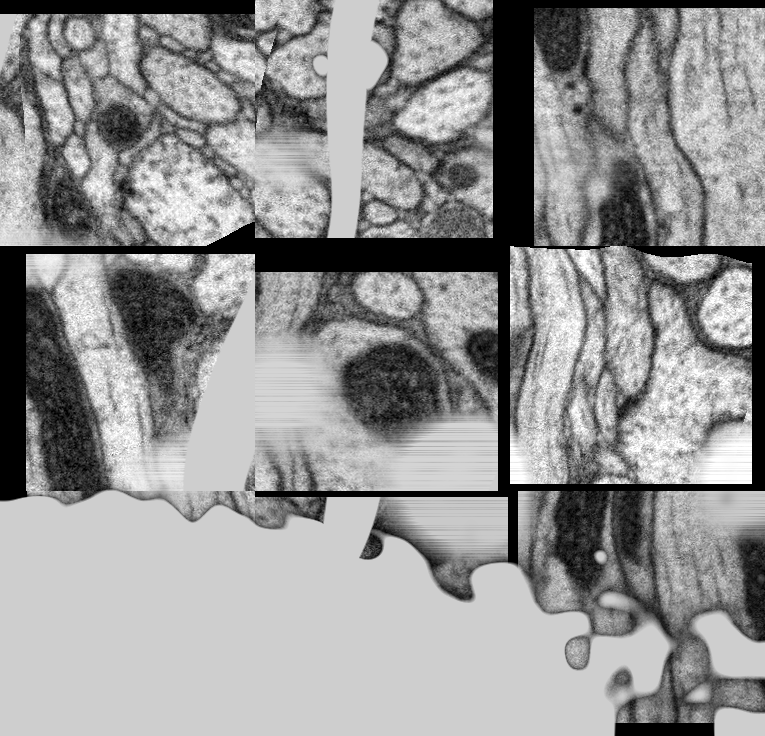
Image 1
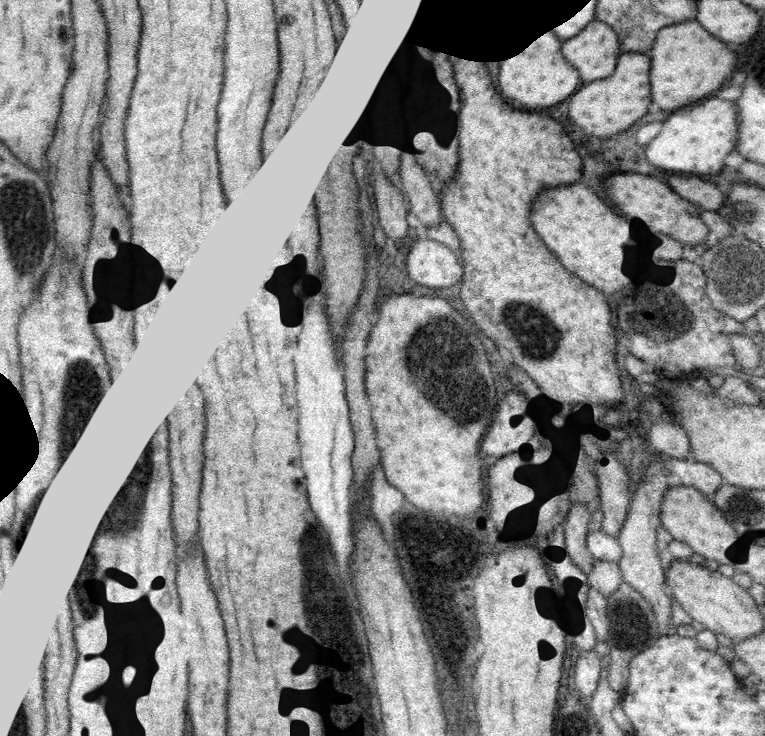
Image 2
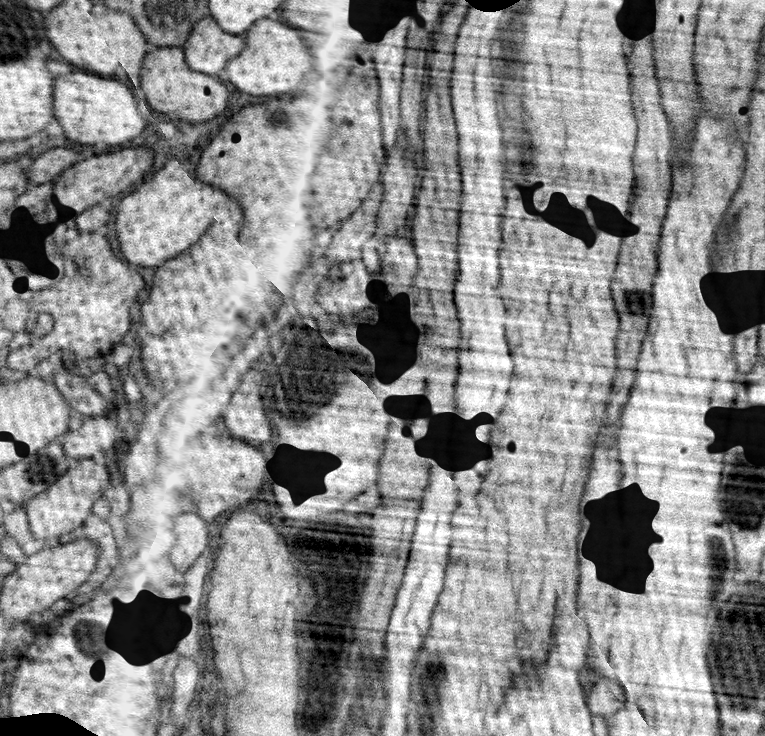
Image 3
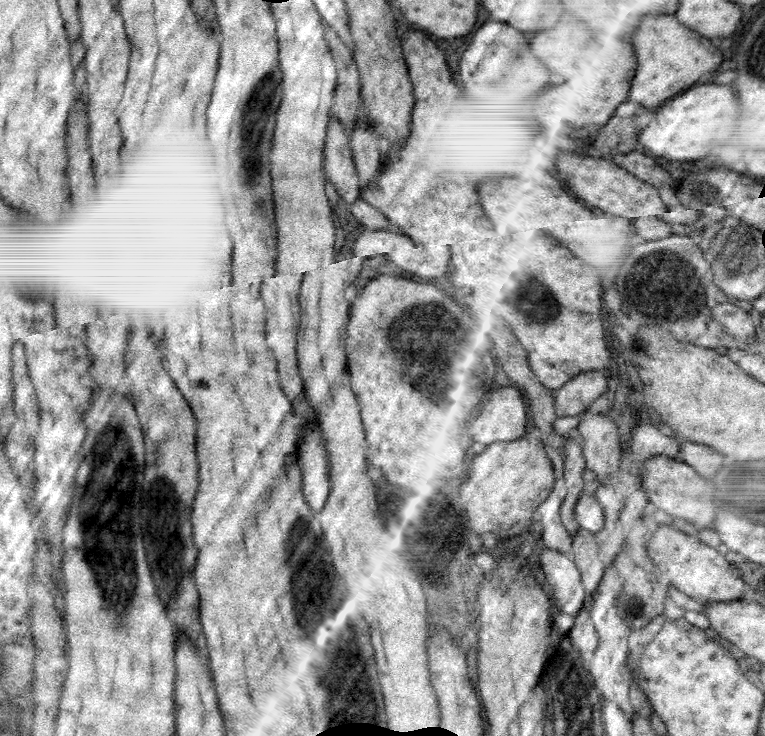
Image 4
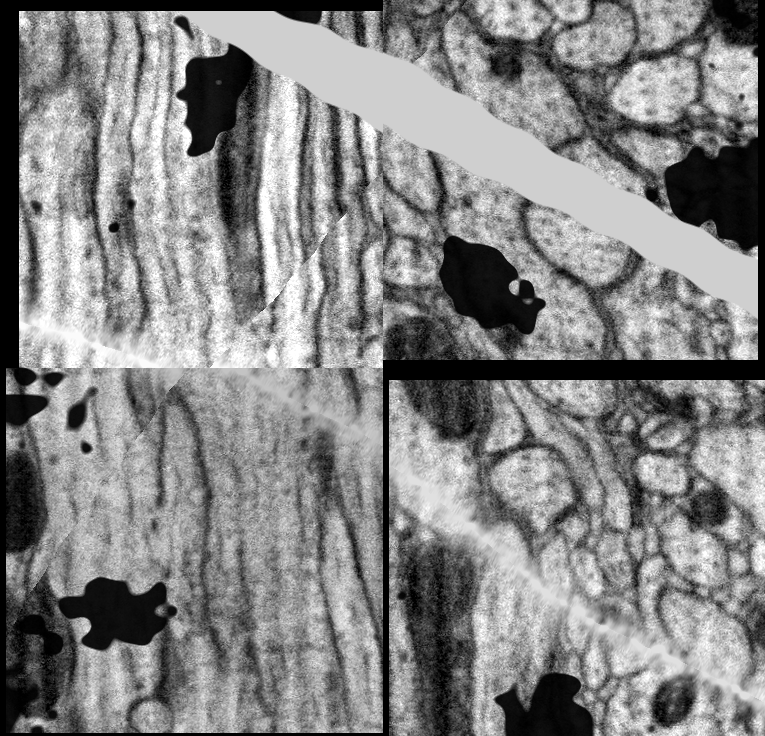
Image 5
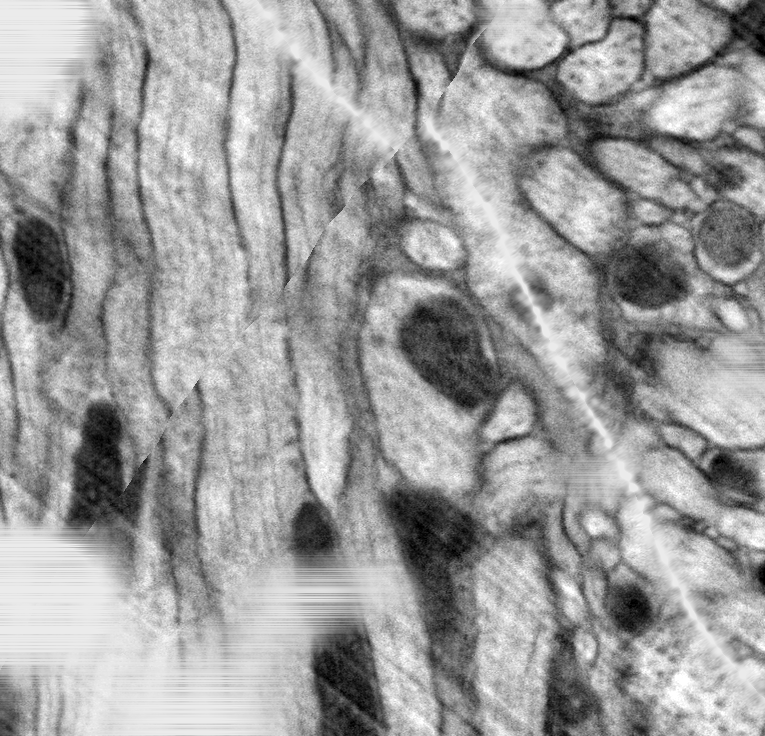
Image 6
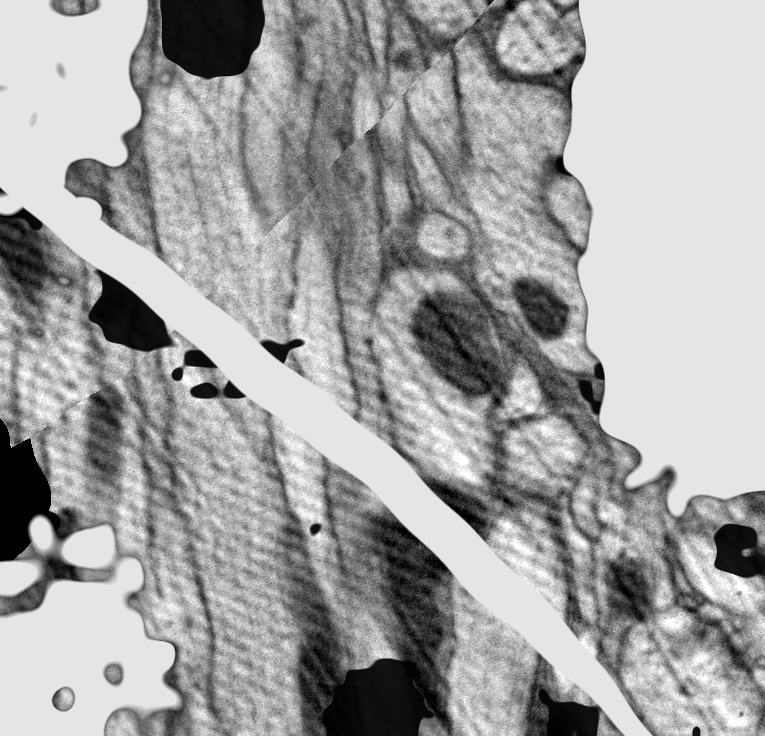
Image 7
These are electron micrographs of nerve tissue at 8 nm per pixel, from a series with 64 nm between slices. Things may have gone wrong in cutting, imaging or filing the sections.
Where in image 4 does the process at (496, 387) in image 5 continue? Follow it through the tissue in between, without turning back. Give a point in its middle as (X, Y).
(503, 418)

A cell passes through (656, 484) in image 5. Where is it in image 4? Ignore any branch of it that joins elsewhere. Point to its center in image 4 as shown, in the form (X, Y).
(706, 461)

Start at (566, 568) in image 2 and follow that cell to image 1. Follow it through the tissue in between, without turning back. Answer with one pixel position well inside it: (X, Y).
(40, 53)

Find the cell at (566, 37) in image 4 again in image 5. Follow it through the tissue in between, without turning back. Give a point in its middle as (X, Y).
(569, 0)

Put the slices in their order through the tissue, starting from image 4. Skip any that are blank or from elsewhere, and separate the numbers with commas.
4, 1, 6, 2, 7, 3, 5

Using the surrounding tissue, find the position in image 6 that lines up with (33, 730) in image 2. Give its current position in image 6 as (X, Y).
(26, 709)

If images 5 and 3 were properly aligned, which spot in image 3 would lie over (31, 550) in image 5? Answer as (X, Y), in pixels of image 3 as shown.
(730, 529)

